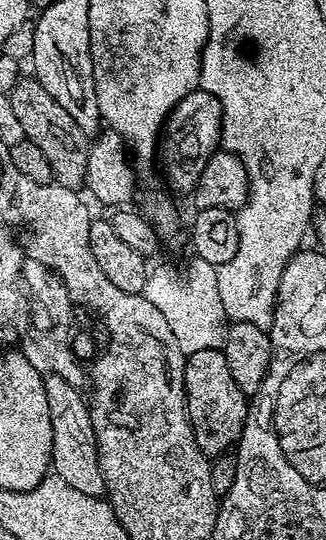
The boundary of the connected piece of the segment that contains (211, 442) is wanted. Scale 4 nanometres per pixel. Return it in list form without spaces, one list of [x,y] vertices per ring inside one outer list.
[[[221,348],[187,355],[184,390],[186,413],[200,450],[211,458],[227,455],[237,445],[246,425],[248,396],[240,390],[240,386],[236,386],[236,381],[228,371],[228,358],[224,358]]]

